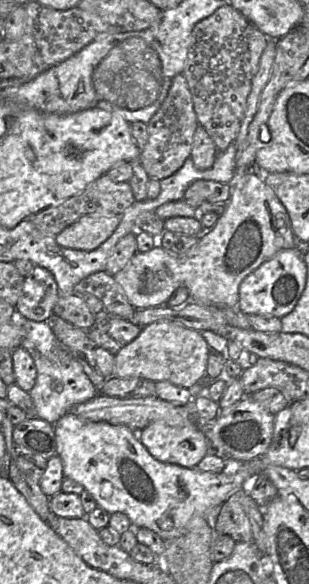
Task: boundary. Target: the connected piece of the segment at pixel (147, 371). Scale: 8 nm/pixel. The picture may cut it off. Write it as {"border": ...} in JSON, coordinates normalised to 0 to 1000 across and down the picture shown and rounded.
{"border":[[[498,551],[463,560],[427,586],[388,596],[372,608],[366,644],[544,652],[618,664],[663,647],[673,608],[676,592],[647,568],[563,551]]]}

